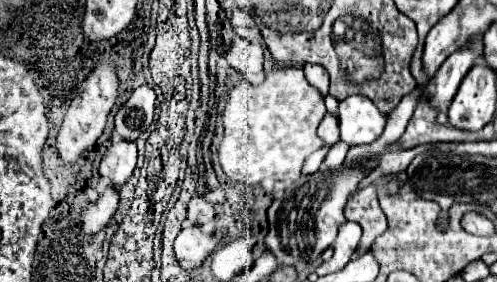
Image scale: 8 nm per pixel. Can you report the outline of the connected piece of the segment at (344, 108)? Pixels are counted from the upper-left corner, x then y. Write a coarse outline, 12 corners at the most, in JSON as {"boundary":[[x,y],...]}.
{"boundary":[[369,98],[339,102],[345,144],[369,144],[385,118]]}

